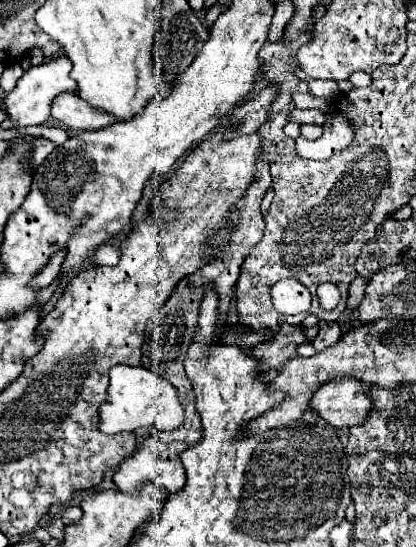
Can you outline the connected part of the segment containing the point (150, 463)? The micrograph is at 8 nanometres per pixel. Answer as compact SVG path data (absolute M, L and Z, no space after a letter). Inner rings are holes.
M150 436L148 440L144 440L140 450L136 450L128 460L124 460L120 464L118 472L112 478L114 484L116 484L116 490L120 490L124 494L130 494L130 496L138 496L144 482L154 482L154 484L160 484L166 490L166 494L180 492L184 488L184 484L186 484L184 466L180 462L182 448L184 448L184 444L180 444L180 442L164 444L158 436Z

